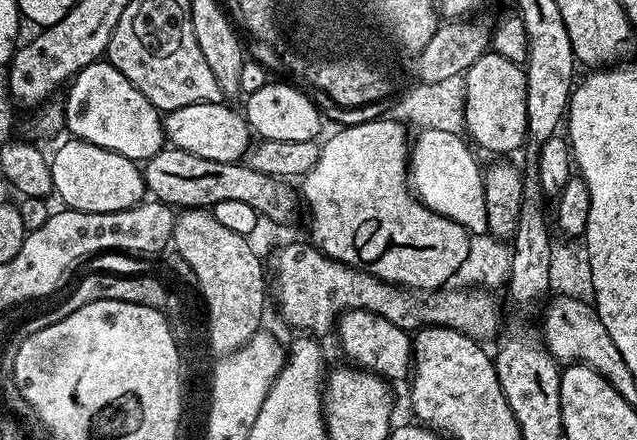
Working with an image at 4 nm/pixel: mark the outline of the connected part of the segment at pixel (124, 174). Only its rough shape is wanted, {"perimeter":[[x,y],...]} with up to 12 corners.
{"perimeter":[[85,139],[52,152],[56,198],[111,213],[146,198],[134,160]]}

